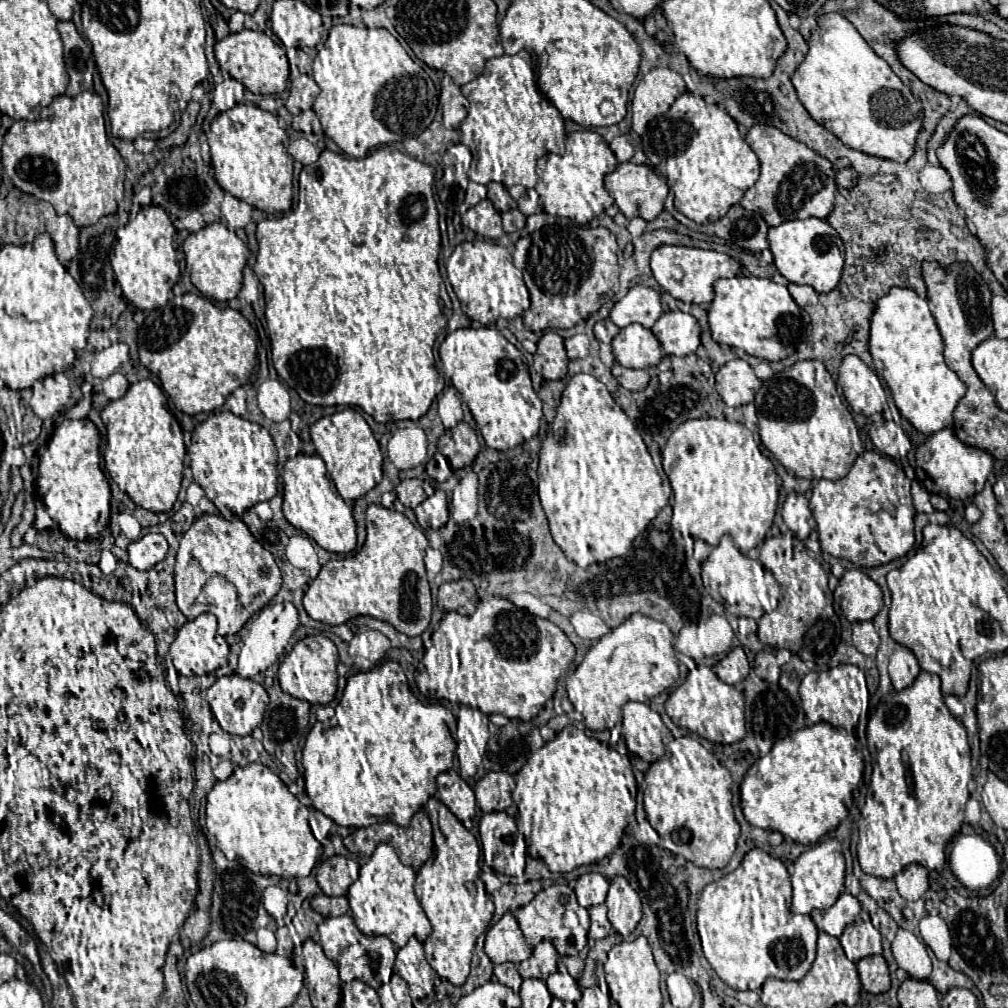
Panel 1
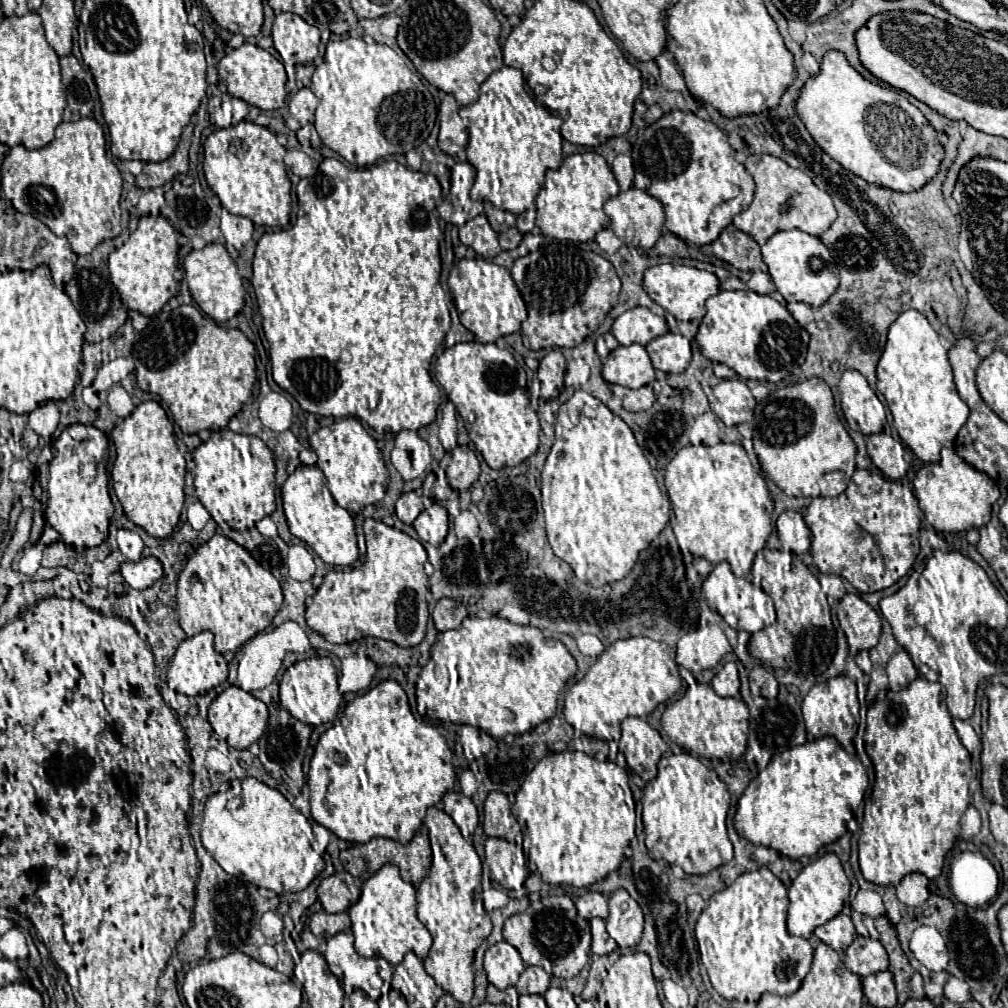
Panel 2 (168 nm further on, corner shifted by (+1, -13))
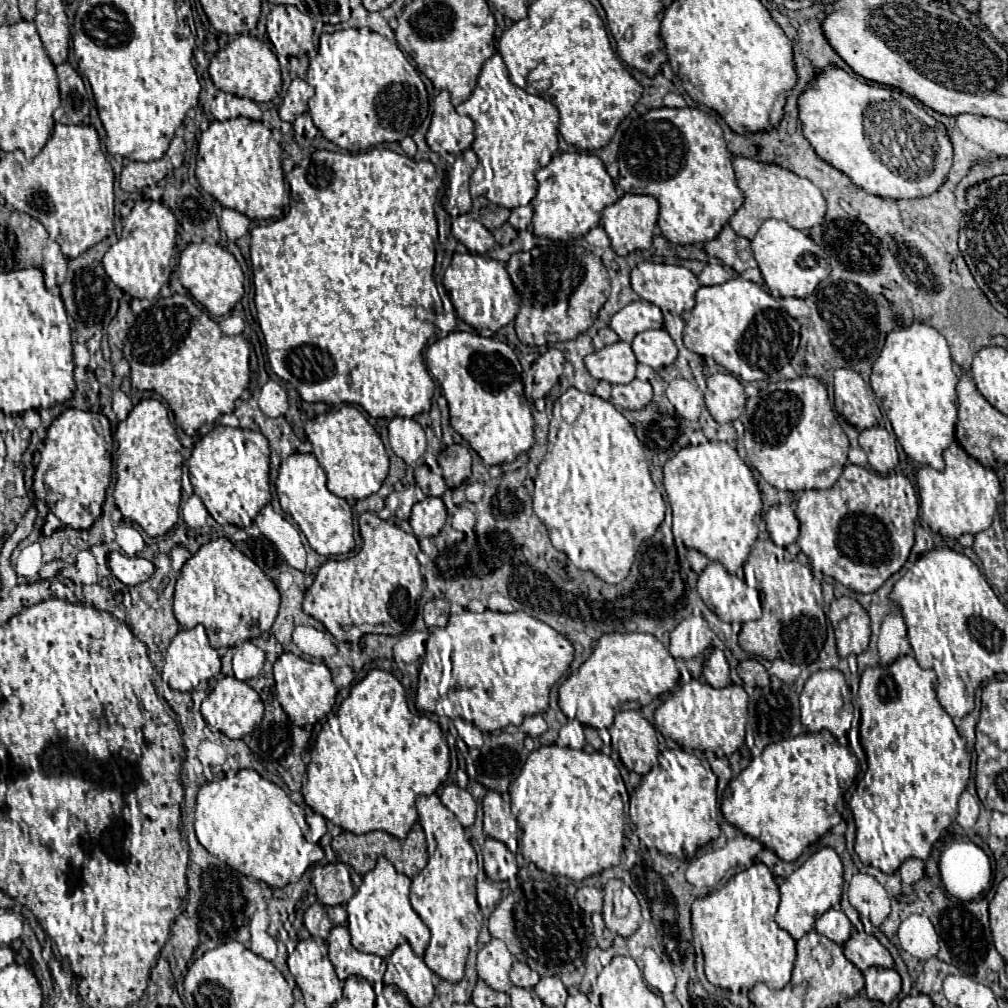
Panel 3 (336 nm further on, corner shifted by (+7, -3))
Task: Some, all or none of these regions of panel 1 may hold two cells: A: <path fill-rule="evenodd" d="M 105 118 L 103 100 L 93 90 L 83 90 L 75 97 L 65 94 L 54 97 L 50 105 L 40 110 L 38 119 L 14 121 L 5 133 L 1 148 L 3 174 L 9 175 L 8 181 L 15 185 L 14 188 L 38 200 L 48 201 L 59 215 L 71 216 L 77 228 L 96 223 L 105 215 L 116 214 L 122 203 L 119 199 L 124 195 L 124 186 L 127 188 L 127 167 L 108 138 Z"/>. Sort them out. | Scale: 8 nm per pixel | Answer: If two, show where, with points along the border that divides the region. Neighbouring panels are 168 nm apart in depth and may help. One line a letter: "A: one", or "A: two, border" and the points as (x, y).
A: one

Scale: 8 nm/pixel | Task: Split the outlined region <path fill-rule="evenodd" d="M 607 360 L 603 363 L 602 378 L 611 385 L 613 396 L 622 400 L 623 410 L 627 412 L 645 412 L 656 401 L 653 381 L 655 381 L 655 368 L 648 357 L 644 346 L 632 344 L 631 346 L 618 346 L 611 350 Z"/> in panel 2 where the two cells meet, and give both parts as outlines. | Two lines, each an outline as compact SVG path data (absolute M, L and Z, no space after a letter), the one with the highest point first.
M618 346L611 350L603 363L602 378L609 385L620 385L631 390L651 385L655 381L655 368L644 346Z
M611 385L613 396L622 400L623 410L627 412L645 412L654 405L656 401L653 385L642 386L636 390L625 388L625 386Z

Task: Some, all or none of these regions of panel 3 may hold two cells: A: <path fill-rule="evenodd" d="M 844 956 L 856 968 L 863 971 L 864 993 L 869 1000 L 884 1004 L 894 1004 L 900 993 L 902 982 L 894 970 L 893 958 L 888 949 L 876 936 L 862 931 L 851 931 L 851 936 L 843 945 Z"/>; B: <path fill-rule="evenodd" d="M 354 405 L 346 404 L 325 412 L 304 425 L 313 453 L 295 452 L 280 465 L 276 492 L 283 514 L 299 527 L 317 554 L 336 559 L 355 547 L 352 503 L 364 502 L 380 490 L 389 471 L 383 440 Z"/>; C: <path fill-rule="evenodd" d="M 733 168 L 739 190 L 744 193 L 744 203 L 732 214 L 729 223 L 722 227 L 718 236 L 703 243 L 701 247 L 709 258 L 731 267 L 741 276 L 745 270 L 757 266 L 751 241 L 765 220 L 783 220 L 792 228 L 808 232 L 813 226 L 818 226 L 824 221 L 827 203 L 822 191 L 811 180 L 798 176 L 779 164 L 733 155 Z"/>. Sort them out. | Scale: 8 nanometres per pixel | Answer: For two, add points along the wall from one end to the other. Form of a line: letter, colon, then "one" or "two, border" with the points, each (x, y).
A: two, border (892, 967), (871, 966), (863, 971)
B: two, border (313, 452), (325, 473), (326, 486), (339, 497), (352, 502)
C: two, border (729, 222), (729, 225), (737, 233), (751, 240)

